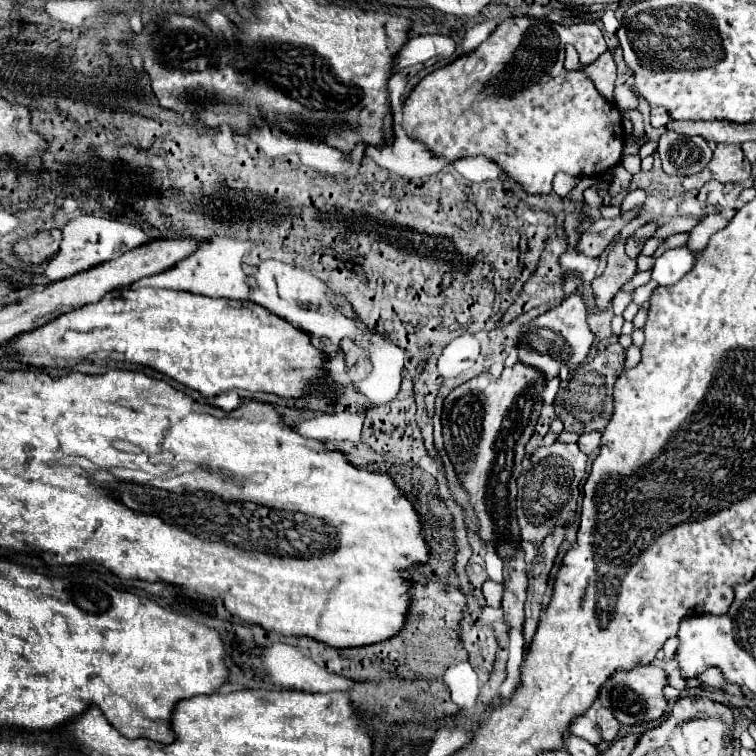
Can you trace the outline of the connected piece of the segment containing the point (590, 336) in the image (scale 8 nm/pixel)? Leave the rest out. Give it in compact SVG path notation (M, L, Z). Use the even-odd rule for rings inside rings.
M572 293L560 303L560 307L548 309L546 313L528 321L520 329L516 339L518 361L542 371L542 377L550 381L558 377L564 361L574 361L574 365L582 363L588 357L592 343L594 343L594 333L586 323L586 305L578 293Z

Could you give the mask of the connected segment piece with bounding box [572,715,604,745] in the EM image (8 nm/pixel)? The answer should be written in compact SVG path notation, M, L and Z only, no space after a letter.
M586 715L584 717L578 717L576 723L572 723L572 733L590 741L592 745L600 745L604 739L602 739L602 733L600 729L596 727L596 723L592 723Z

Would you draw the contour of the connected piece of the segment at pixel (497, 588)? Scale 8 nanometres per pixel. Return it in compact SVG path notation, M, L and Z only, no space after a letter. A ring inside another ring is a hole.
M486 581L486 583L482 585L482 591L484 591L486 605L490 605L490 607L494 607L494 609L500 609L504 585L502 585L502 583L494 583L494 581Z

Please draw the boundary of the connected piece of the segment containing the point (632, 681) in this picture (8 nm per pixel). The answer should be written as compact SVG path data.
M654 665L636 667L632 671L616 671L604 683L598 701L604 707L608 707L622 725L652 725L668 711L668 701L664 697L666 685L668 685L666 673Z

